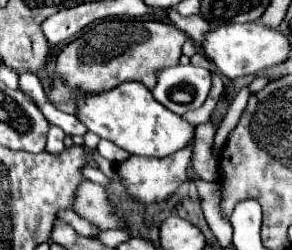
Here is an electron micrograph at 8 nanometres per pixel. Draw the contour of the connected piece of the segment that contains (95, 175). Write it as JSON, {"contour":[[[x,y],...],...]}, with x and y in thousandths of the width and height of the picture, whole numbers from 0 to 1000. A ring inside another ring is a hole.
{"contour":[[[298,660],[277,684],[277,696],[291,716],[312,716],[312,724],[325,724],[325,732],[339,732],[346,748],[373,748],[373,732],[380,732],[380,716],[373,708],[360,708],[346,684],[322,660]]]}

